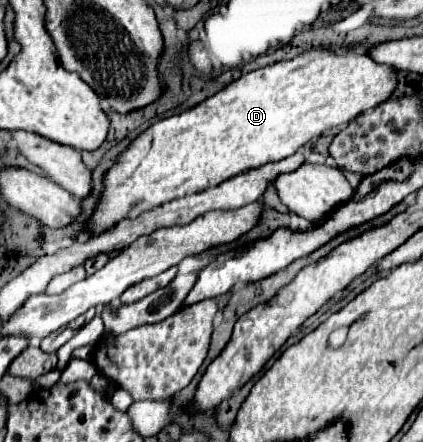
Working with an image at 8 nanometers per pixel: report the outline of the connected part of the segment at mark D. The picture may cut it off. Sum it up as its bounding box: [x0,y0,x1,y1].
[83,45,397,237]

